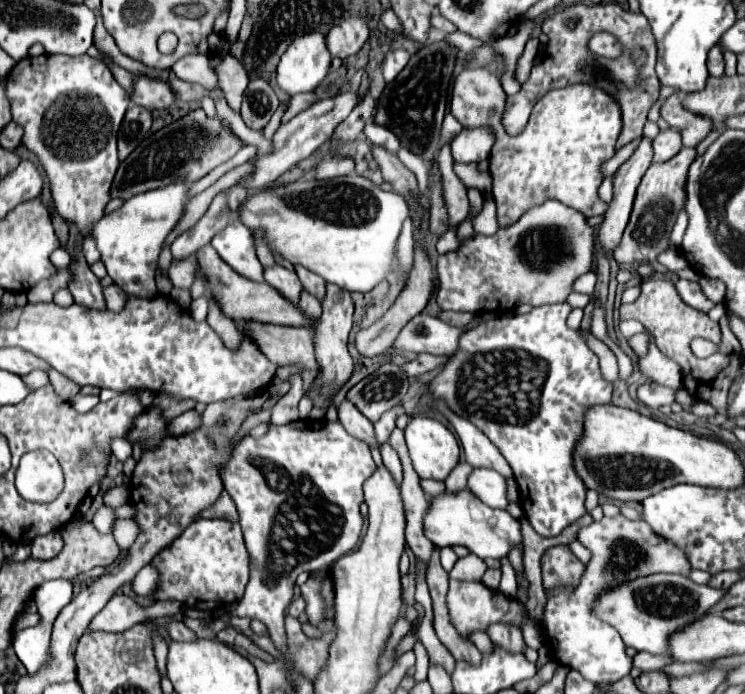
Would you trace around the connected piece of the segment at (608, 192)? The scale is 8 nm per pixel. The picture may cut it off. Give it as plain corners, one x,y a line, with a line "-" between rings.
613,175
605,178
598,189
599,198
609,203
613,198

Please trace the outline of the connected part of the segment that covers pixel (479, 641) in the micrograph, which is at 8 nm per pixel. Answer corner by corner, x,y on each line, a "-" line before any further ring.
473,632
473,634
469,636
469,640
478,648
482,654
490,653
494,648
494,644
492,643
491,639
484,632

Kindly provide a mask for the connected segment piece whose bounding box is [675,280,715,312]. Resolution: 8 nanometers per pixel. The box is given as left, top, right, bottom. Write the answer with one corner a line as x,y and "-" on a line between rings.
679,280
675,286
677,286
677,292
679,292
683,302
689,306
693,306
695,310
699,310
699,312
709,312
709,310
715,306
715,302
711,302
711,300
703,294
699,282

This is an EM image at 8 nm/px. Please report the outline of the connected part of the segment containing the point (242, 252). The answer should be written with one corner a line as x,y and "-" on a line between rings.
235,220
227,228
223,228
211,240
211,246
237,274
241,274
243,278
249,278
253,282
263,282
263,266
257,260
251,232
239,220

